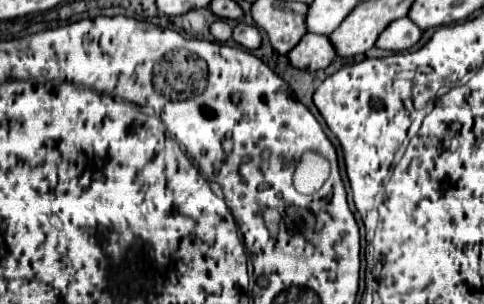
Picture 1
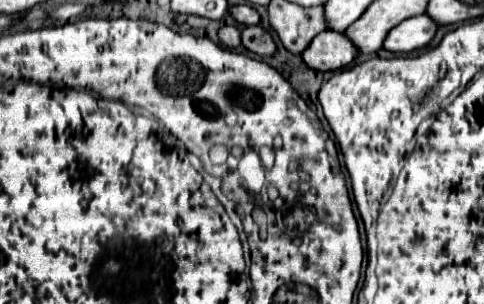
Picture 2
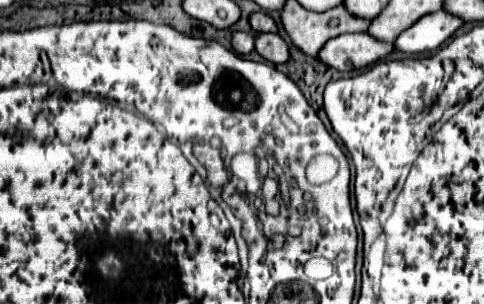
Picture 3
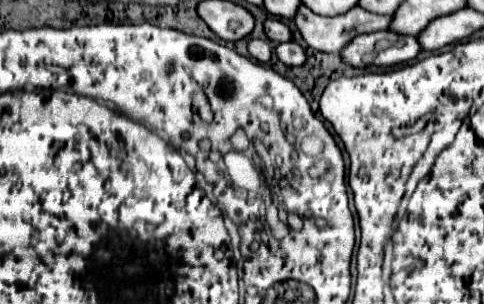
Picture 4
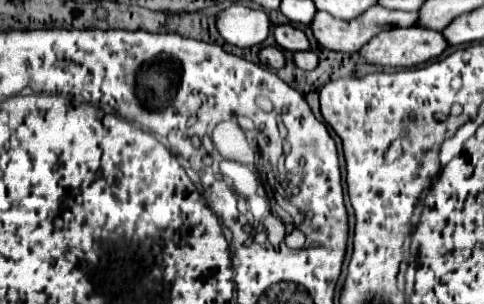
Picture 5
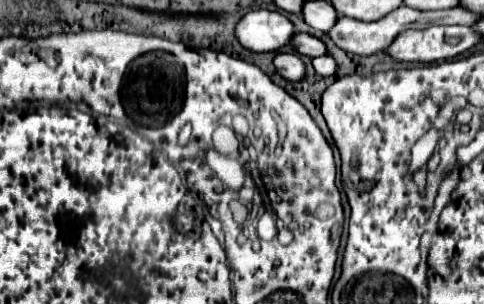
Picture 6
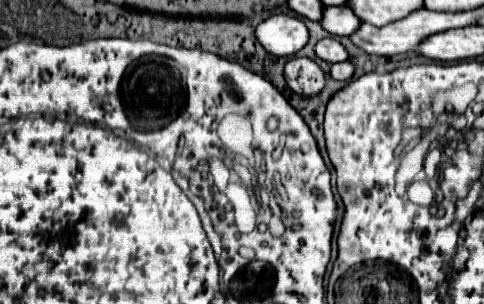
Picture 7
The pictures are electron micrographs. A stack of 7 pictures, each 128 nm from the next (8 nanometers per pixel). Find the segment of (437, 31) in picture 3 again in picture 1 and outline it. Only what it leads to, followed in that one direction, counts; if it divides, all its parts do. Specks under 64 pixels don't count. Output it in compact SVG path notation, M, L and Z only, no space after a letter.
M400 18L388 24L388 28L384 28L384 32L376 40L376 48L390 50L390 52L408 50L420 40L420 36L422 36L420 28L410 18Z

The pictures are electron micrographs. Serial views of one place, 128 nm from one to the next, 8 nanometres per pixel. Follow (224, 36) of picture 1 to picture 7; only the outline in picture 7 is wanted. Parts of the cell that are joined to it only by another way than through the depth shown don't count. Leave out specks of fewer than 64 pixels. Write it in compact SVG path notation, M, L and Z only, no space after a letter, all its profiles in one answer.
M292 58L286 62L284 68L286 84L304 96L318 94L324 88L324 72L322 68L310 58Z

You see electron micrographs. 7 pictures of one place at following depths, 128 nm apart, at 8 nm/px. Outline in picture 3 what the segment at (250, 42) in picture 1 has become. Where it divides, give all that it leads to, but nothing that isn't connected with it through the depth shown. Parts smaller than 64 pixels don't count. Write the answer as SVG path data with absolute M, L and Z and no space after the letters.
M256 34L254 50L274 64L282 64L288 60L288 46L278 34Z

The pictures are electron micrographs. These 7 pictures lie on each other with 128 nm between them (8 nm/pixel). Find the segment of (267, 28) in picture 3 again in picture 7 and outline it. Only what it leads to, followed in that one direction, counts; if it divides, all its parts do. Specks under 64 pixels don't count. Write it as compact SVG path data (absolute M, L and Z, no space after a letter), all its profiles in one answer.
M322 38L322 40L318 40L318 44L314 46L314 52L316 52L318 58L322 58L326 62L332 62L332 64L348 60L348 52L334 38Z

